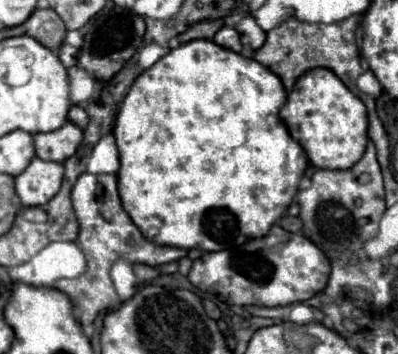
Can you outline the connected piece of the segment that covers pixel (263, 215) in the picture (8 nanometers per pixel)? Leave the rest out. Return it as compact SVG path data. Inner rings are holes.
M214 41L184 43L168 51L150 69L140 73L122 101L116 127L114 127L114 135L116 135L116 145L120 151L120 169L116 173L118 175L118 195L120 195L124 211L130 215L134 225L144 233L144 237L156 245L170 245L170 247L180 247L180 249L202 247L202 251L230 249L230 247L244 245L248 239L264 237L270 231L270 227L286 213L288 205L292 203L298 191L298 183L304 175L304 169L308 165L308 157L304 149L300 147L298 141L290 137L286 125L278 119L278 111L284 103L286 103L284 85L270 69L264 69L264 65L260 65L254 59L242 57L240 53L220 47Z

